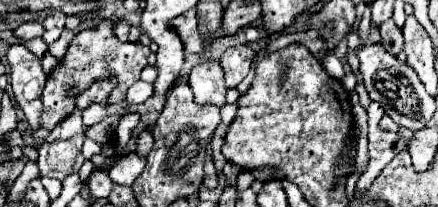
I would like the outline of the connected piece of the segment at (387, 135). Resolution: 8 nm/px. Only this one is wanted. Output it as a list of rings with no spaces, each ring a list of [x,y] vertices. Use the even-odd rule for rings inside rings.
[[[371,101],[371,105],[367,107],[367,115],[369,115],[369,167],[367,171],[359,177],[357,181],[357,189],[365,191],[367,183],[373,181],[373,171],[375,169],[383,169],[399,151],[407,146],[407,140],[395,132],[381,131],[379,129],[379,119],[383,117],[383,109],[381,105],[377,105],[377,101]]]

